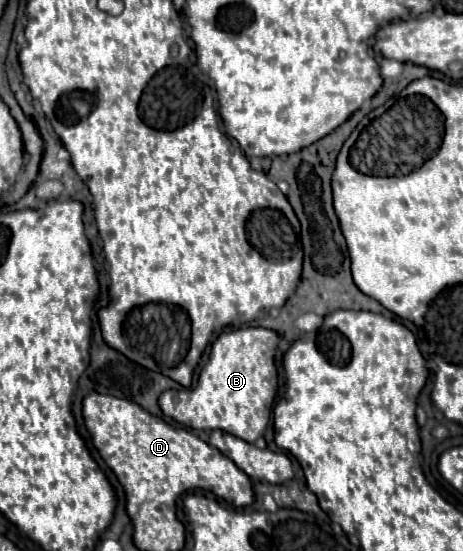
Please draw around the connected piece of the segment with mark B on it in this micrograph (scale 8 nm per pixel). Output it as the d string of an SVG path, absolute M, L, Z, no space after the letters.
M245 327L221 333L213 347L207 365L199 375L199 383L191 389L169 389L159 397L161 411L189 429L221 429L247 443L255 443L271 415L277 395L275 355L281 333L265 327Z

